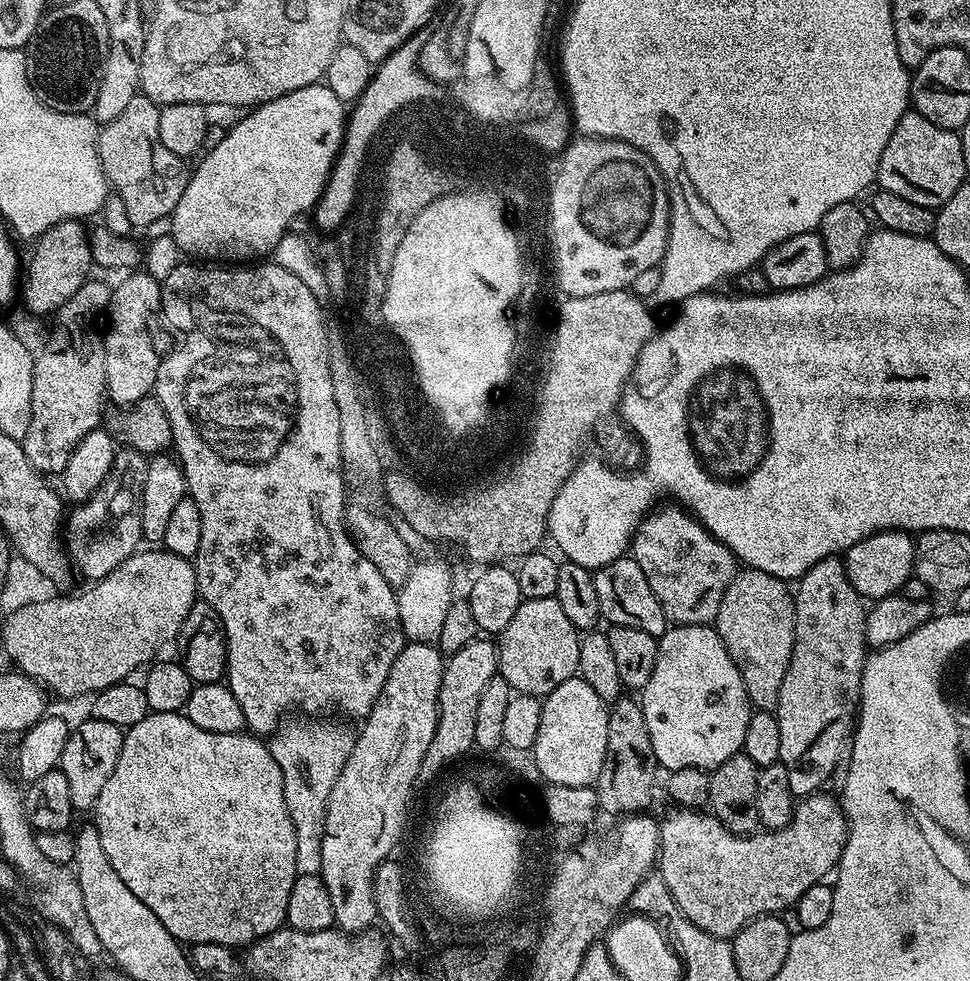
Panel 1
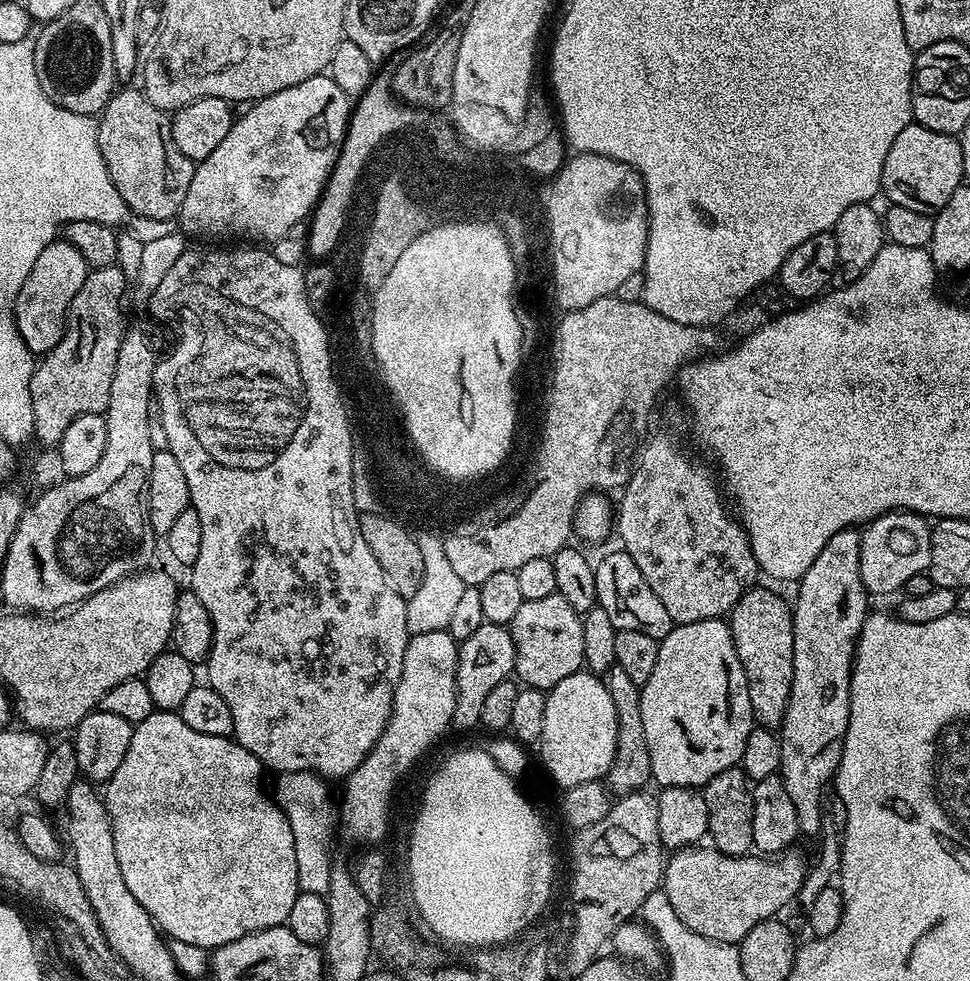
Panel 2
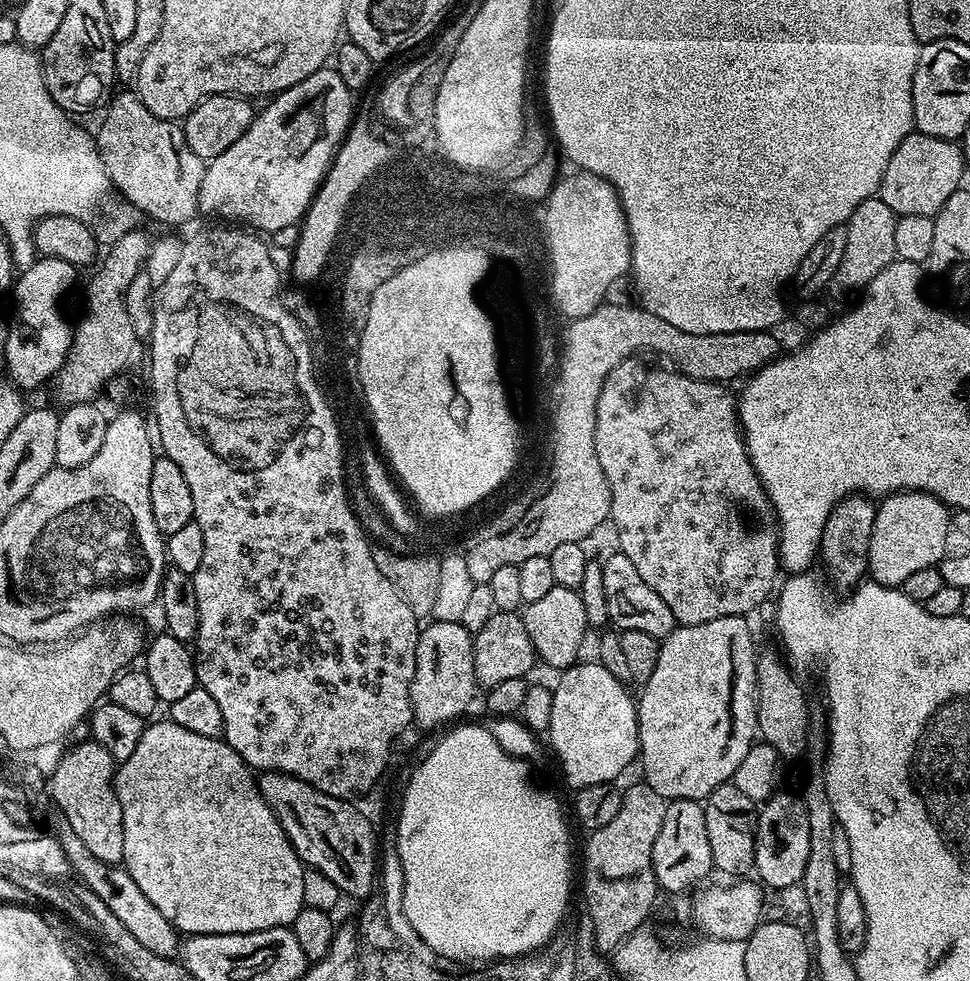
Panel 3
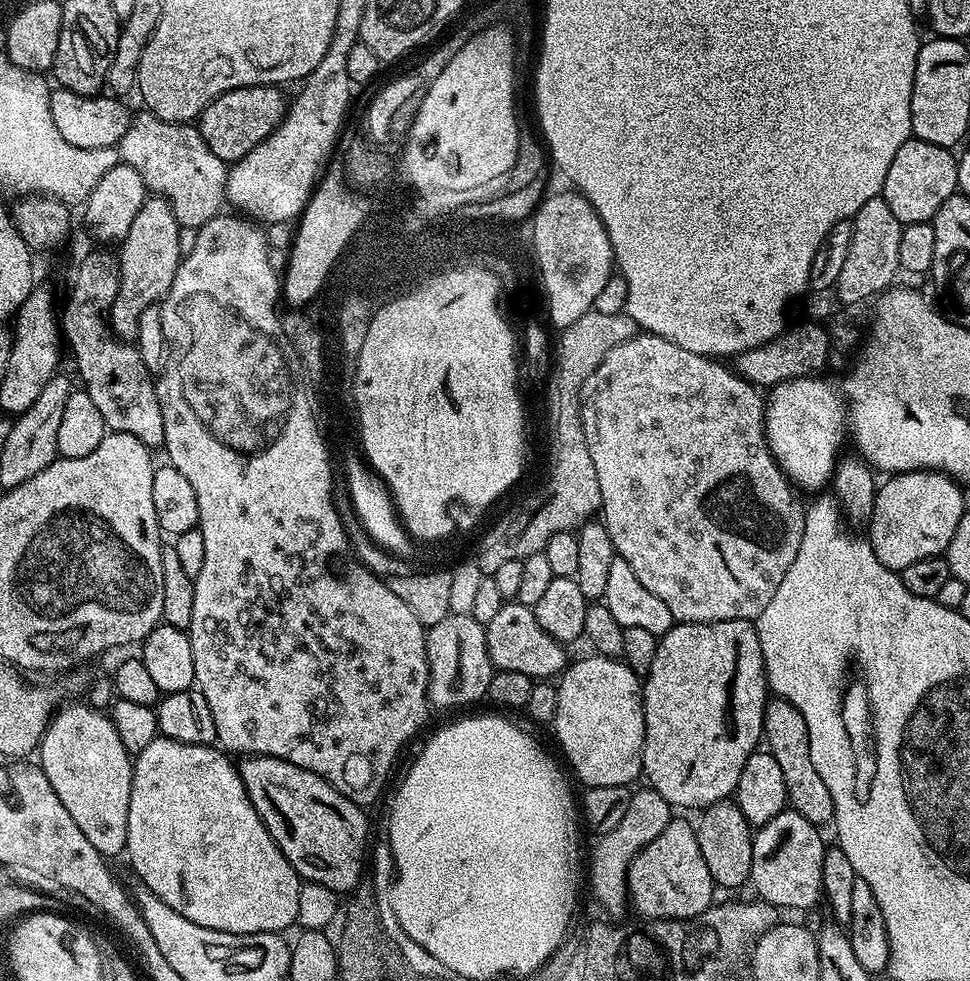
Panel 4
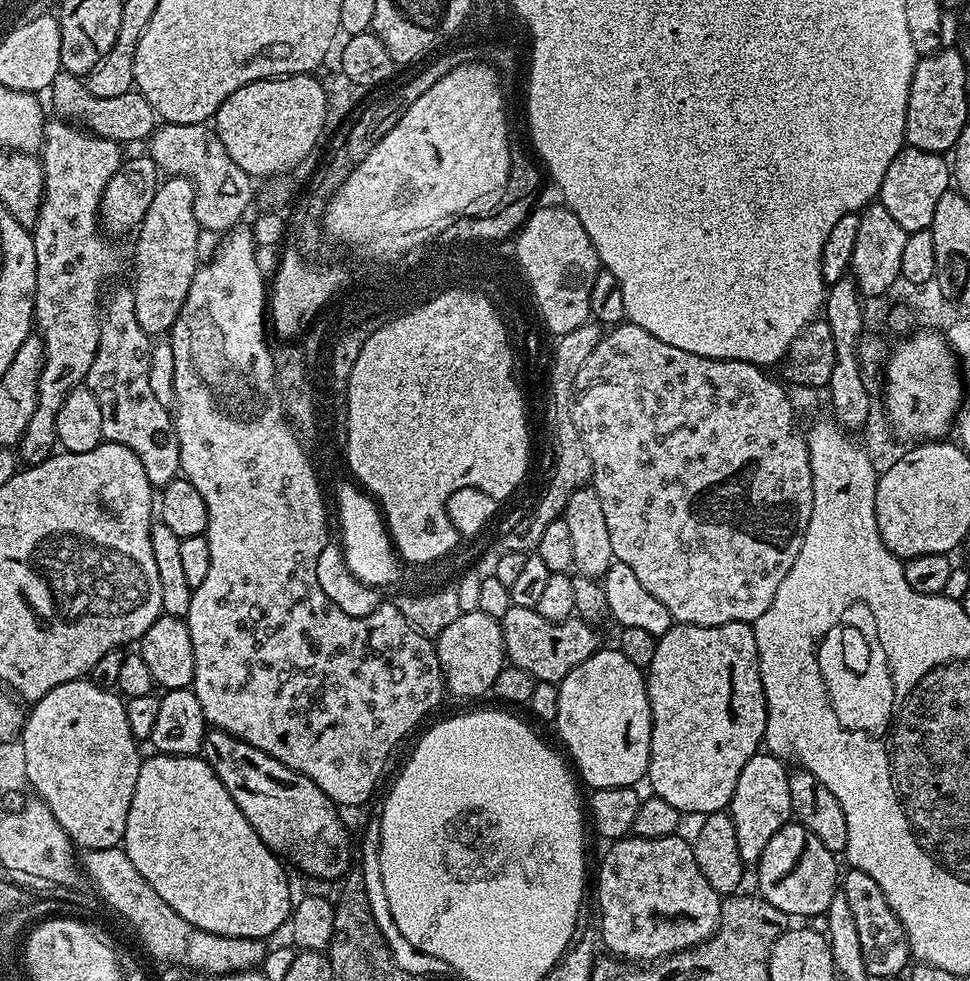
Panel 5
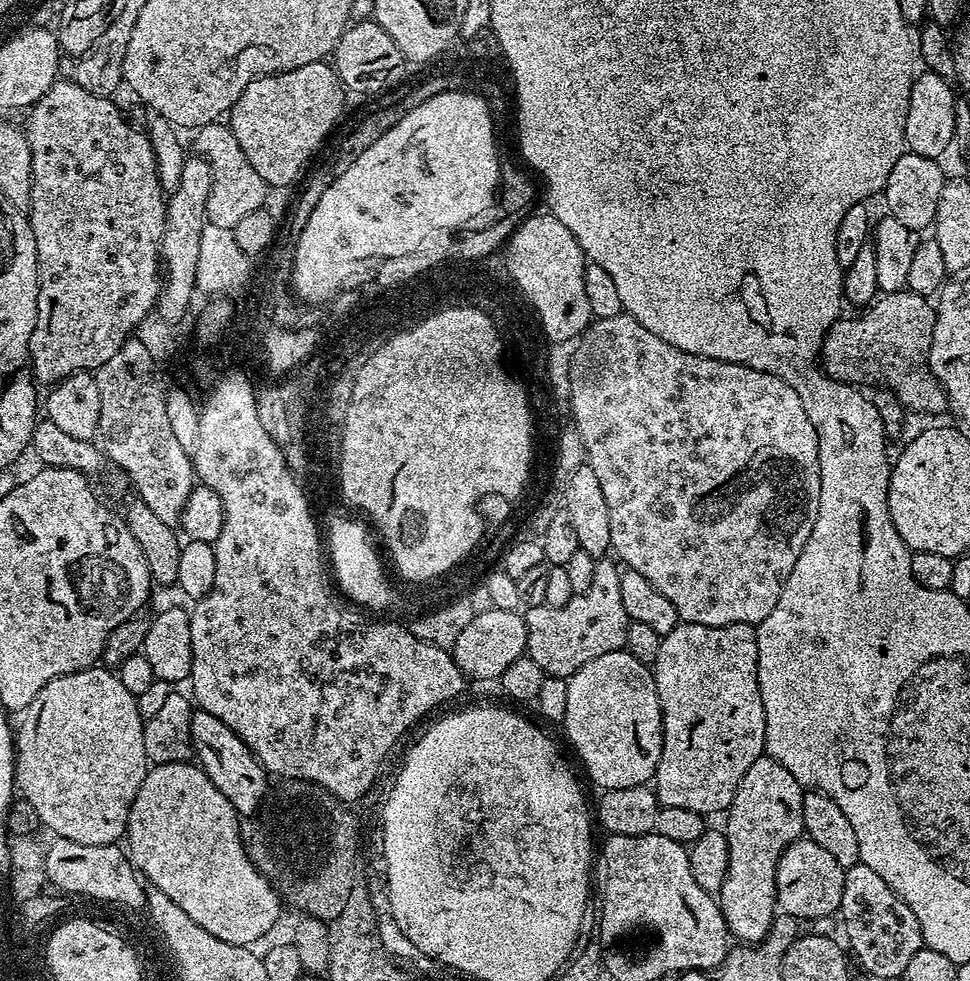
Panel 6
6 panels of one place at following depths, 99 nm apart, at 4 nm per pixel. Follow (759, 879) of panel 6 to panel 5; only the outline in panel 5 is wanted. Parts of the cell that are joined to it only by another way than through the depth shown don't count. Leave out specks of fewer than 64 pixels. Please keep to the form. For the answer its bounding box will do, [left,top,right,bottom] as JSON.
[730,750,793,865]

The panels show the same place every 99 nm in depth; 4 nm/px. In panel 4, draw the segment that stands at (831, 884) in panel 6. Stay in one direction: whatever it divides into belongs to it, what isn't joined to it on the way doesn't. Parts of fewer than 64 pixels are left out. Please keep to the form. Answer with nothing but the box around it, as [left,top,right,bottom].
[752,810,826,910]

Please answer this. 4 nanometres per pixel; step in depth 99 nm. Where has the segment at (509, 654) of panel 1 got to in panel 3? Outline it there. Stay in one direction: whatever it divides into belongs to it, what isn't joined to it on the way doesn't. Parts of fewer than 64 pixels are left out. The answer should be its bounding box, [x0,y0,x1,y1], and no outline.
[522,586,590,670]

